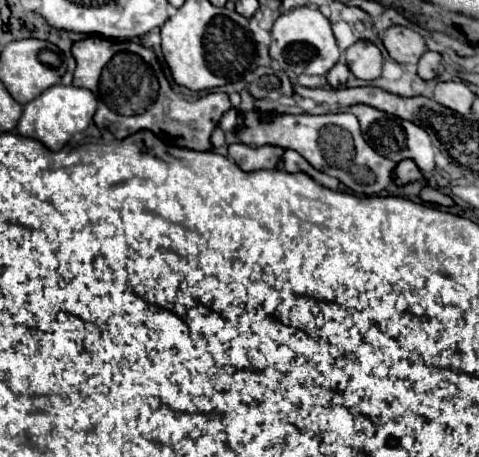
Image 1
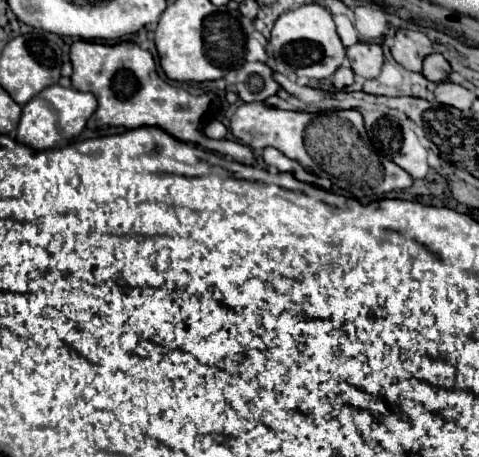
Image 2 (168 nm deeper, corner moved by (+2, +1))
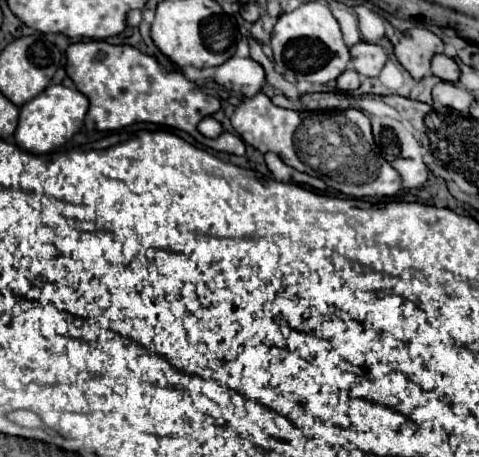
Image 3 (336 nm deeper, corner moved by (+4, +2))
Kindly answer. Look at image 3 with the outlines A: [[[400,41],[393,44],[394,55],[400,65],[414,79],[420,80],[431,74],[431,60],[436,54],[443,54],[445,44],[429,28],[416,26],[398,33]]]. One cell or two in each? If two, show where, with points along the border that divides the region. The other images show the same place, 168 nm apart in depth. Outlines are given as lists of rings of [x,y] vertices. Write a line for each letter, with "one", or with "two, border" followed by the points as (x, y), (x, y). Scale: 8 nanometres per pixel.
A: one

